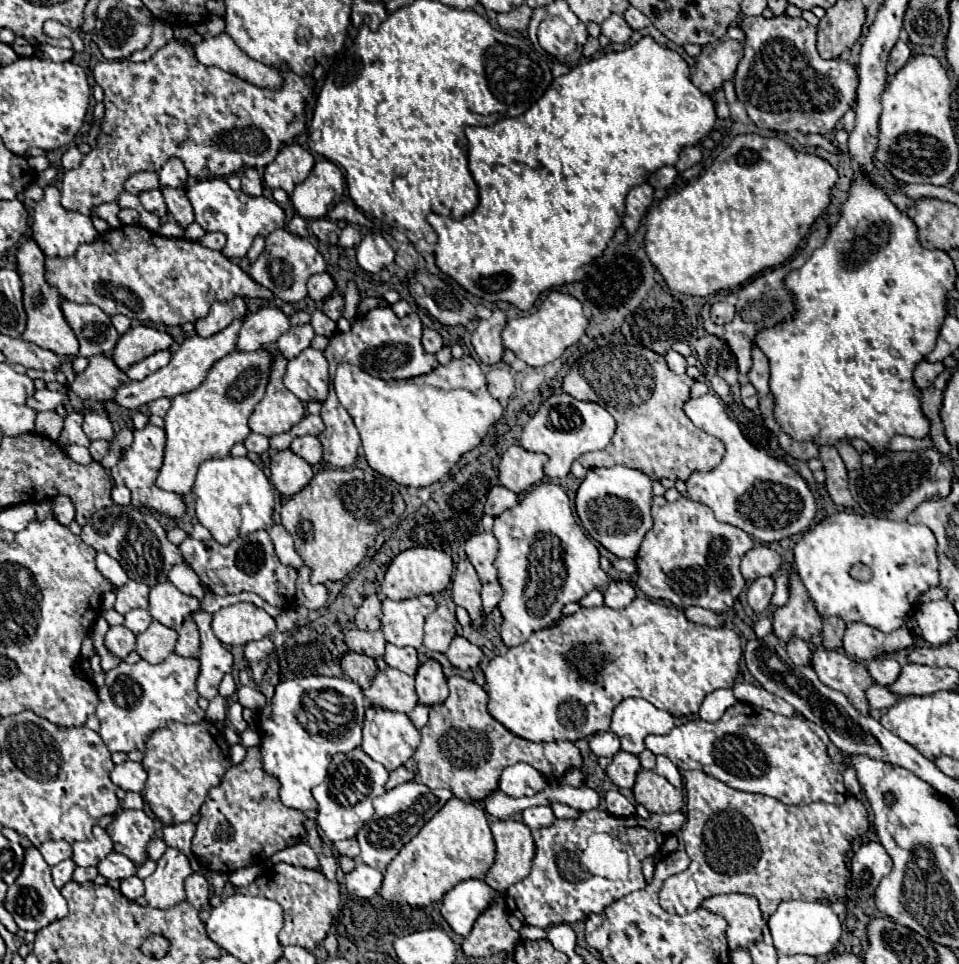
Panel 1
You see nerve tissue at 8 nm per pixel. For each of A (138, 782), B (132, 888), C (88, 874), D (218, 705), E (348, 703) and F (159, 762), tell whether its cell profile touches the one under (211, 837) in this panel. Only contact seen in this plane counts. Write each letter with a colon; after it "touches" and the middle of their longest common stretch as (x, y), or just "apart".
A: apart
B: apart
C: apart
D: apart
E: touches (279, 783)
F: touches (212, 787)

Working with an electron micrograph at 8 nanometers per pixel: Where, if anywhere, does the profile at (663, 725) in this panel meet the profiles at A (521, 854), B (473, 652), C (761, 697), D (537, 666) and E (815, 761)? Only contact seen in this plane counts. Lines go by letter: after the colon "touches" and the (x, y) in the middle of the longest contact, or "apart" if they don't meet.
A: apart
B: apart
C: apart
D: touches (643, 699)
E: touches (658, 734)

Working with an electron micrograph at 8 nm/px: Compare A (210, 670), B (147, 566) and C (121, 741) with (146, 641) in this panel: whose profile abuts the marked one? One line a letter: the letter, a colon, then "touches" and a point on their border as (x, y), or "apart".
A: apart
B: apart
C: touches (159, 662)

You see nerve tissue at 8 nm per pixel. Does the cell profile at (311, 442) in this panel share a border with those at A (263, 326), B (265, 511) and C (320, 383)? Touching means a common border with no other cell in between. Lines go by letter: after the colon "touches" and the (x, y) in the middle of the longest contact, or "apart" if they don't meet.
A: apart
B: apart
C: apart

